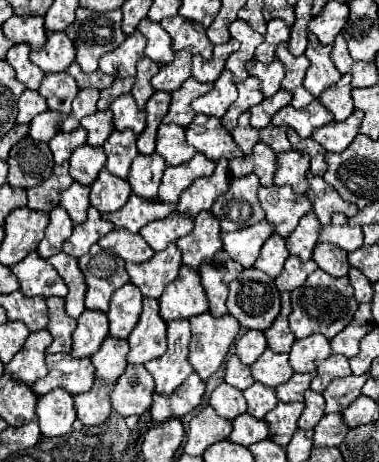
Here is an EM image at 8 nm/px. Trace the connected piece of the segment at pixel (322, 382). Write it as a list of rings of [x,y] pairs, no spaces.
[[[333,354],[327,360],[321,360],[317,364],[317,376],[311,382],[311,388],[317,392],[323,392],[323,388],[327,388],[331,380],[341,378],[341,376],[349,376],[349,374],[351,374],[349,360],[345,356]]]

